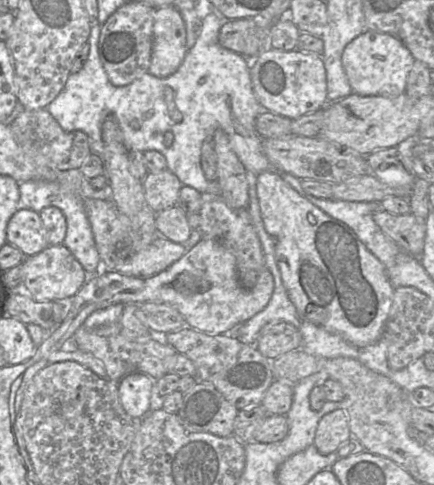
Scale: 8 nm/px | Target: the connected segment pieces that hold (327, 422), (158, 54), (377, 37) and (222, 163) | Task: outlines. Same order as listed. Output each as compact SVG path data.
M339 408L320 419L314 445L321 454L327 455L336 452L351 436L346 410Z
M175 6L156 8L153 23L153 45L148 73L158 78L172 75L187 52L186 26Z
M365 30L348 43L342 54L342 65L353 93L361 96L398 96L406 92L407 78L415 58L397 37Z
M216 130L212 135L212 142L216 154L220 196L232 209L247 209L249 204L247 170L234 152L224 131Z

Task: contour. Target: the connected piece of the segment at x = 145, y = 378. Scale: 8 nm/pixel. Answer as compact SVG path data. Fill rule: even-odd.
M131 373L118 382L118 392L125 412L140 420L150 410L154 399L154 380L146 374Z

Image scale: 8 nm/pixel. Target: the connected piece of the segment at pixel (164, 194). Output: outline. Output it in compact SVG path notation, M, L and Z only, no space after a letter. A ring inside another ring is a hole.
M168 168L148 173L142 185L145 199L156 214L177 205L182 183Z

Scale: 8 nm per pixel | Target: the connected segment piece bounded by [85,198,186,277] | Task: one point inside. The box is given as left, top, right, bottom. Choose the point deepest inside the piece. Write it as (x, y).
(121, 248)

